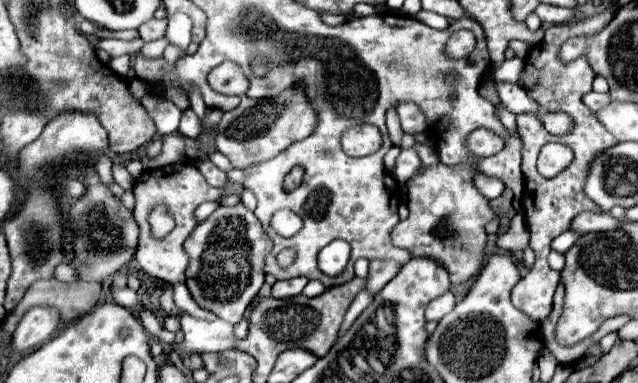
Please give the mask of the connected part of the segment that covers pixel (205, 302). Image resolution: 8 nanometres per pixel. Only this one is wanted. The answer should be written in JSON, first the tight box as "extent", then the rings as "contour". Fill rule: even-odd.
{"extent":[184,202,270,324],"contour":[[[242,202],[232,208],[218,206],[186,238],[184,250],[190,256],[186,286],[194,302],[222,320],[238,324],[264,284],[264,256],[270,252],[270,238],[262,232],[256,214],[246,210]]]}

